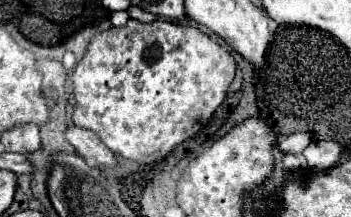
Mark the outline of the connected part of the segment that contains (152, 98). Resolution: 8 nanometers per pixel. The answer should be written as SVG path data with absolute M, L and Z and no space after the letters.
M132 18L126 26L96 34L86 46L72 74L76 98L72 120L92 130L122 158L142 164L158 162L176 144L202 130L224 102L234 72L234 56L196 26L162 18L144 24Z

